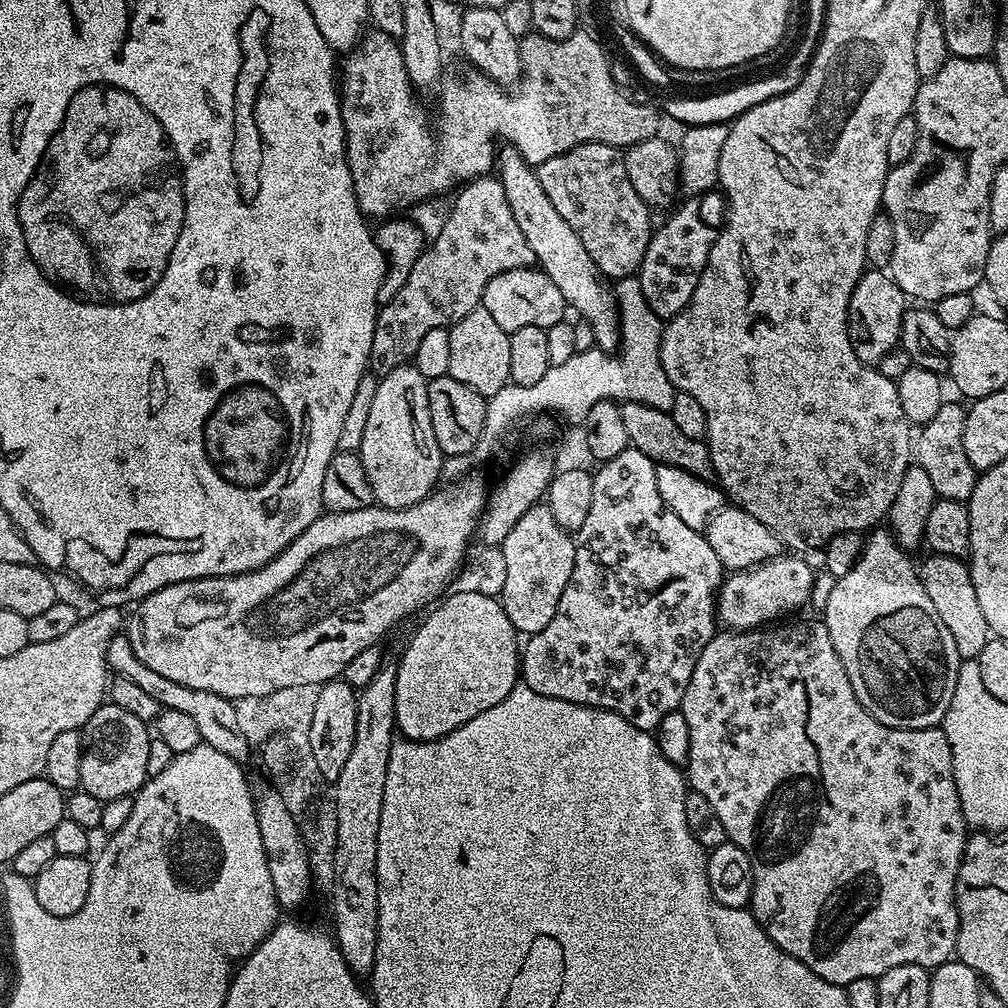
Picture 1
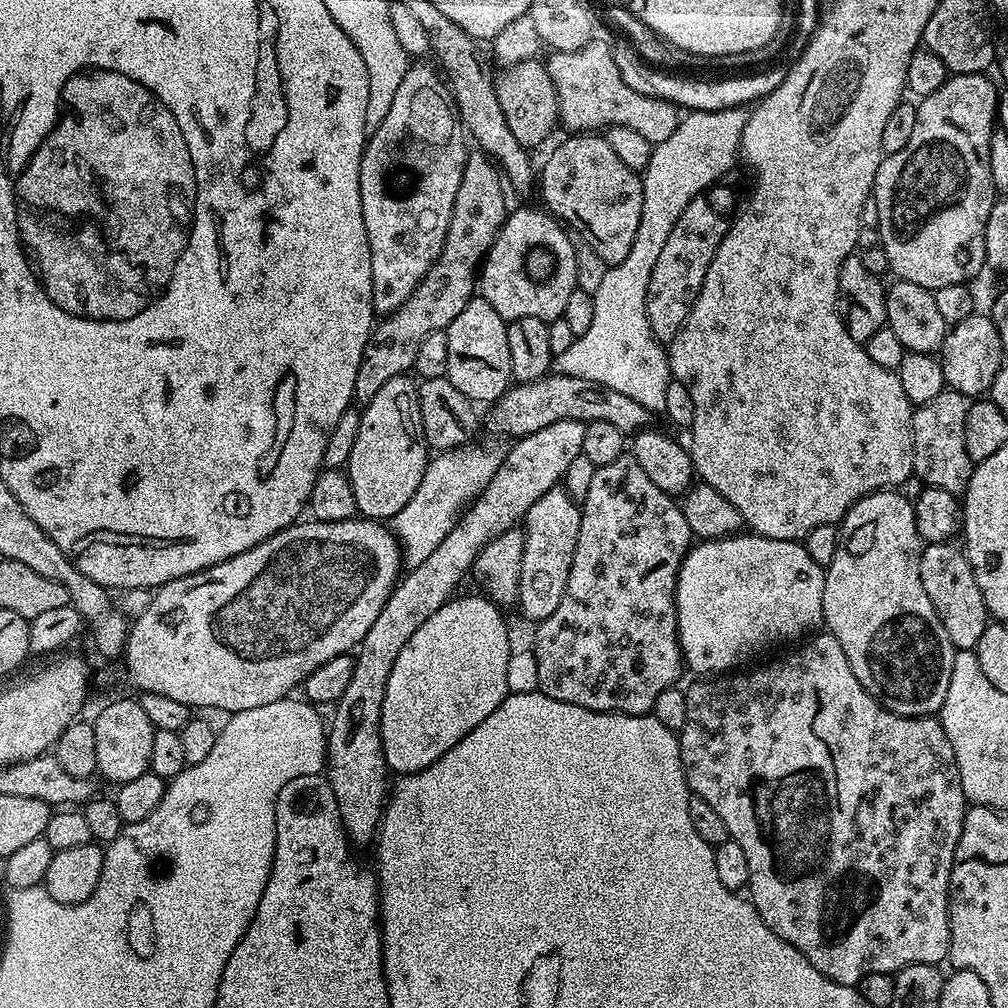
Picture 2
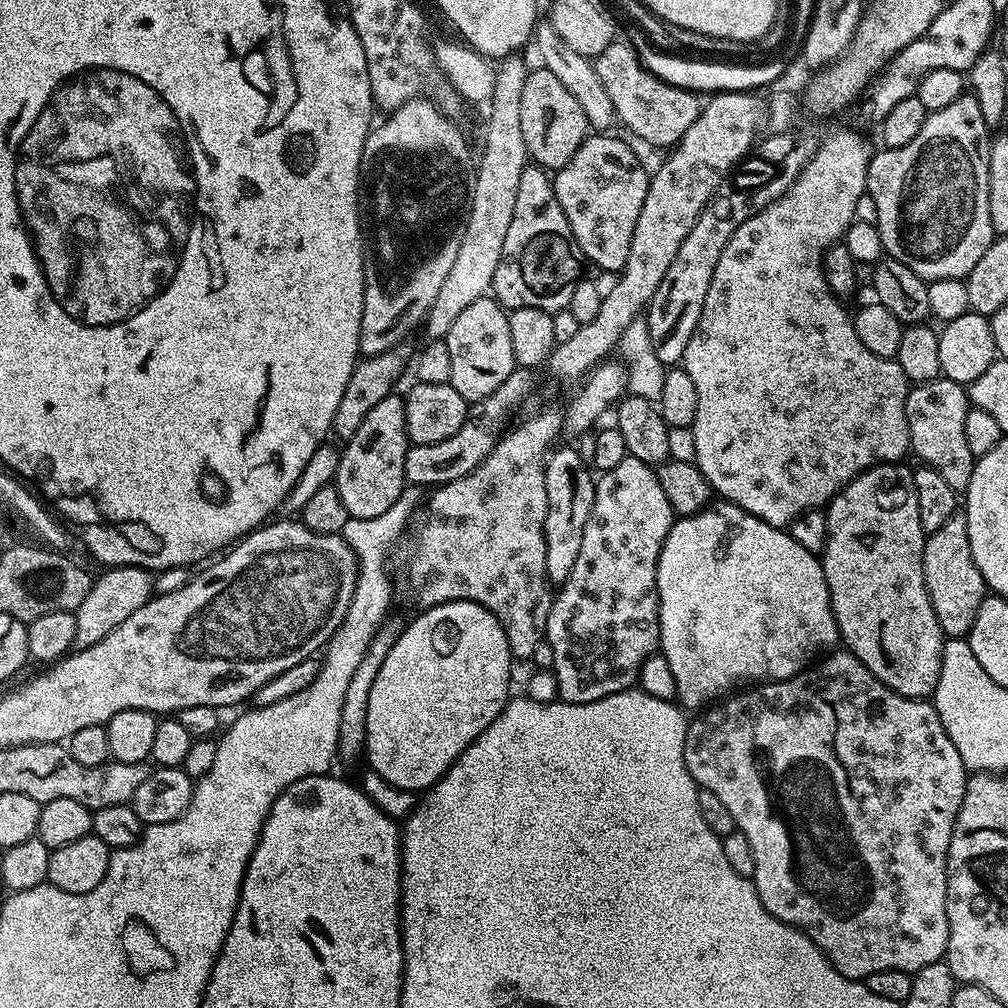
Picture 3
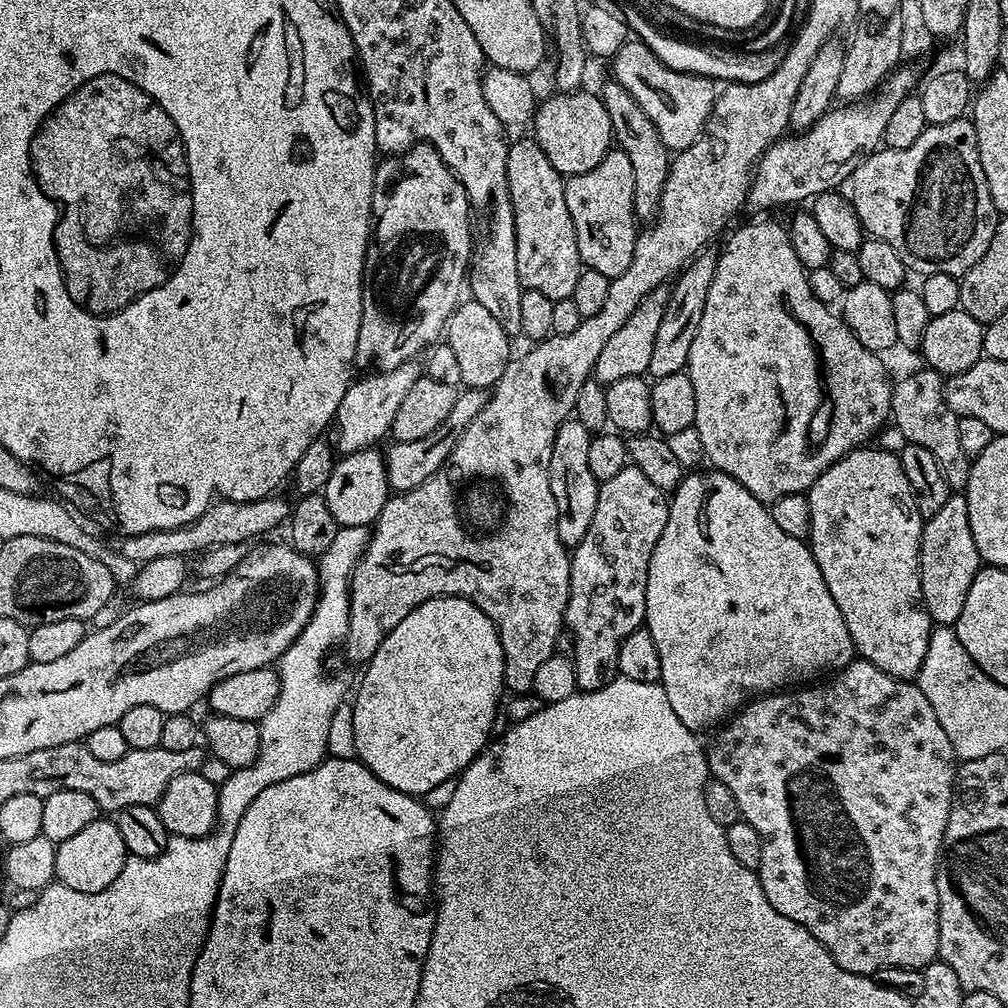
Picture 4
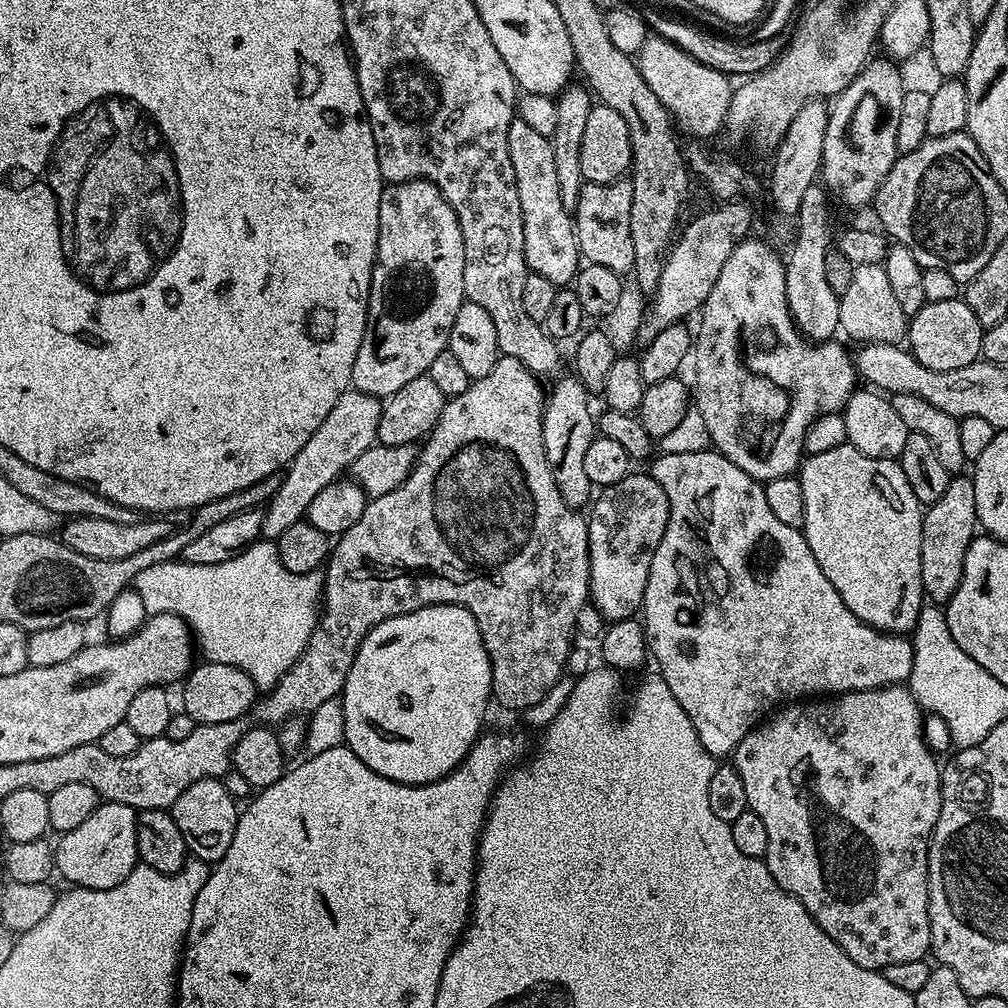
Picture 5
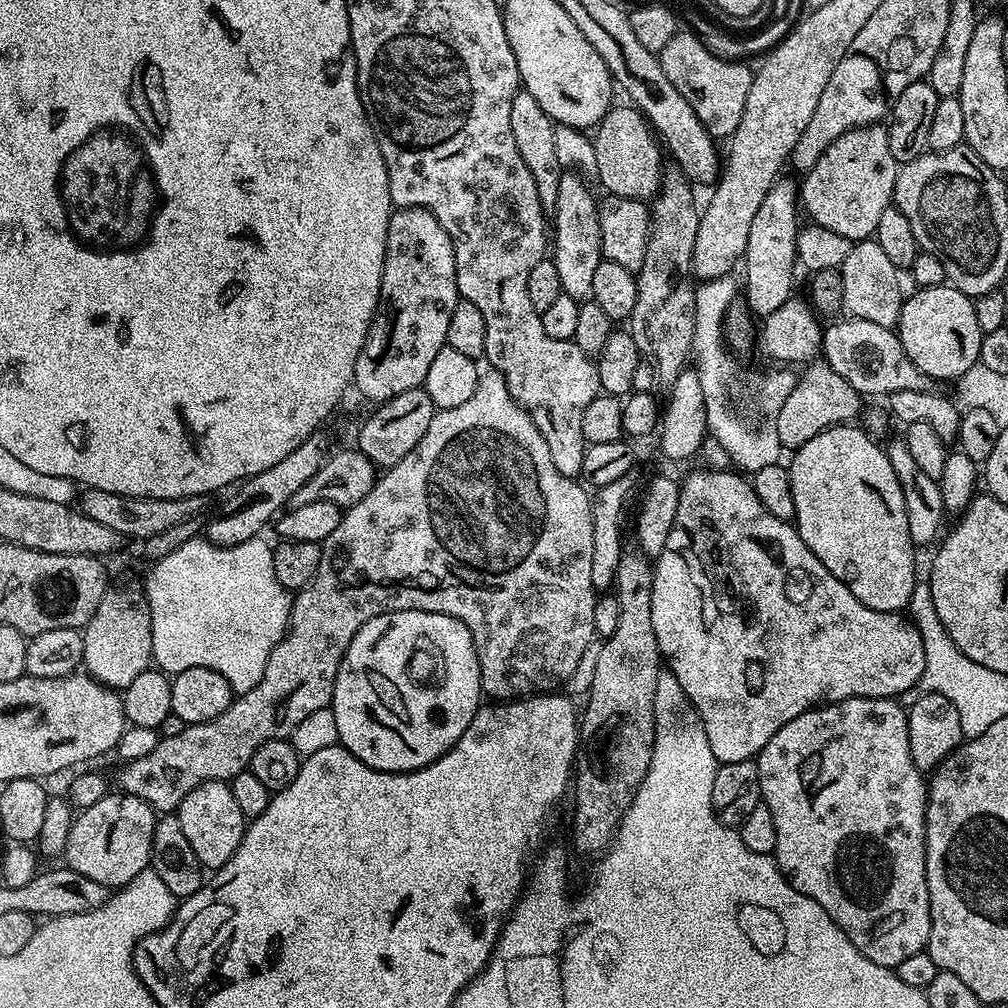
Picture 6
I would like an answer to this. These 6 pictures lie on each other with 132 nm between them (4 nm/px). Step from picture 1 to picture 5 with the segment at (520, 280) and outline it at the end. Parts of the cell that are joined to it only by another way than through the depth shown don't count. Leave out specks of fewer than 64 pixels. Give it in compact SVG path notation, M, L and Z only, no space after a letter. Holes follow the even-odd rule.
M516 118L508 131L508 153L514 166L518 202L522 202L524 257L528 271L542 274L542 278L550 278L550 282L558 286L571 285L582 267L582 257L576 241L573 213L562 202L562 194L558 194L558 174L554 171L551 139Z

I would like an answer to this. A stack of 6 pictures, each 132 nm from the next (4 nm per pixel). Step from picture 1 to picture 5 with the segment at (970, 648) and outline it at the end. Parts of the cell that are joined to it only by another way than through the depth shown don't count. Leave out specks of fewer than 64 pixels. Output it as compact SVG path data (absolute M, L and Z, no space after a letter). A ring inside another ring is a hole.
M956 474L946 486L938 502L927 505L922 526L922 586L925 597L931 603L947 605L948 599L962 582L962 566L966 562L966 550L978 535L976 507L974 506L974 482L971 475Z

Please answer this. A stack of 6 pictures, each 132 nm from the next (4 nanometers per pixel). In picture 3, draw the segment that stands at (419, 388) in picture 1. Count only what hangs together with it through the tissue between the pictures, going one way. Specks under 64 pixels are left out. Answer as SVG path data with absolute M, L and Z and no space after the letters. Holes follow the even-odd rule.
M393 394L382 398L382 402L366 414L362 426L358 426L358 434L346 441L340 453L334 486L349 517L378 518L378 514L398 502L406 486L404 471L409 447L404 396Z

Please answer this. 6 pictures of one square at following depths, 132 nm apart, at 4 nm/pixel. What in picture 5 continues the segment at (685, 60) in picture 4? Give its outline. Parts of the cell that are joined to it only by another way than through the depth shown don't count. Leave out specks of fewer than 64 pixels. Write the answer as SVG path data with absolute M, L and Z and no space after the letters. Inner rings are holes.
M649 15L647 22L649 29L651 29L655 35L674 42L674 46L686 50L686 54L698 58L698 62L702 62L714 70L723 72L724 75L729 78L747 78L755 76L757 72L765 72L765 70L783 54L784 49L791 44L793 38L793 33L785 30L774 34L774 38L766 38L762 42L739 44L736 40L727 40L724 36L718 36L699 26L693 26L683 19L672 19L676 20L667 20L664 16Z

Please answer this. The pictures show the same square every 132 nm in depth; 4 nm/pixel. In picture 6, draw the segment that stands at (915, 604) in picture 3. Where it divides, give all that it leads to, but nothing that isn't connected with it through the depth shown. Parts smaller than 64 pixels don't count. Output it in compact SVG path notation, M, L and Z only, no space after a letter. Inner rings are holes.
M854 426L827 428L791 453L792 464L787 465L787 470L790 478L790 494L794 494L794 510L796 511L794 527L802 538L802 542L806 542L806 546L816 555L818 562L822 562L822 566L826 566L826 570L830 570L830 574L834 574L834 578L842 581L850 590L850 594L854 594L854 598L858 598L858 602L870 606L870 610L903 613L914 594L914 586L918 583L918 576L916 576L916 553L918 552L910 538L902 486L899 485L898 478L895 476L894 467L890 464L887 451L881 446L879 448L875 444L877 441L863 427L852 427Z

